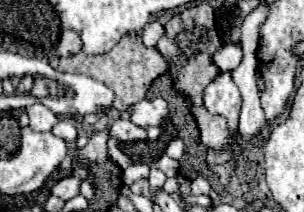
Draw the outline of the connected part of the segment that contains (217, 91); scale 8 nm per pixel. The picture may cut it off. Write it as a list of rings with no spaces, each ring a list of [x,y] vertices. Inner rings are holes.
[[[230,71],[216,77],[204,91],[204,105],[212,115],[224,115],[228,121],[230,131],[236,131],[238,127],[238,115],[242,97],[238,93],[238,87],[234,85]],[[238,105],[238,109],[236,109]]]

